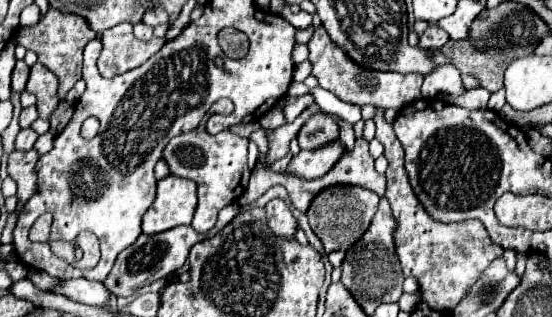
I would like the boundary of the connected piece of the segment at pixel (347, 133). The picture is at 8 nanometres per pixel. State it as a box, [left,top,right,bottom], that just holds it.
[333,115,355,147]

